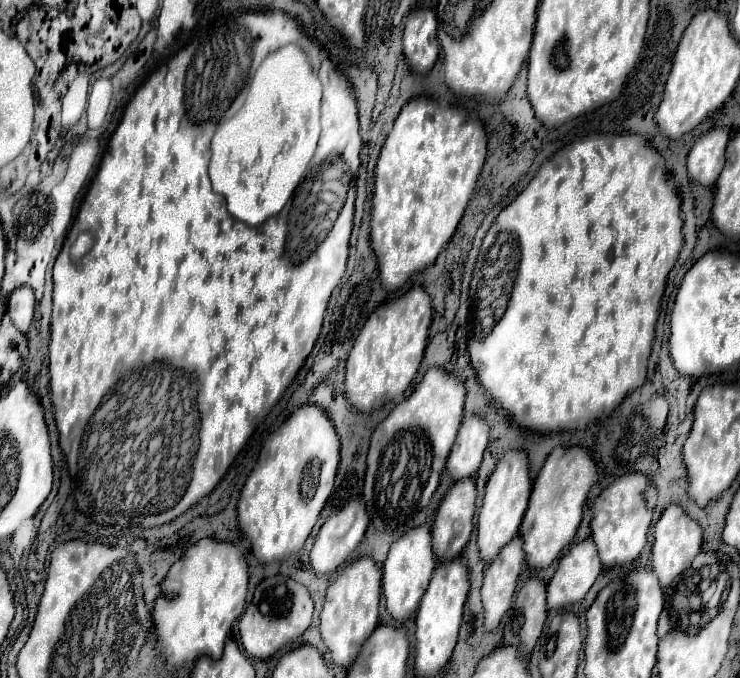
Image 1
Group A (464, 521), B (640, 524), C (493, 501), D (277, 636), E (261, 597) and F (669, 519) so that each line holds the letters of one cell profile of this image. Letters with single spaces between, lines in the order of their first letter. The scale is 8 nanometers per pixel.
A
B
C
D E
F

